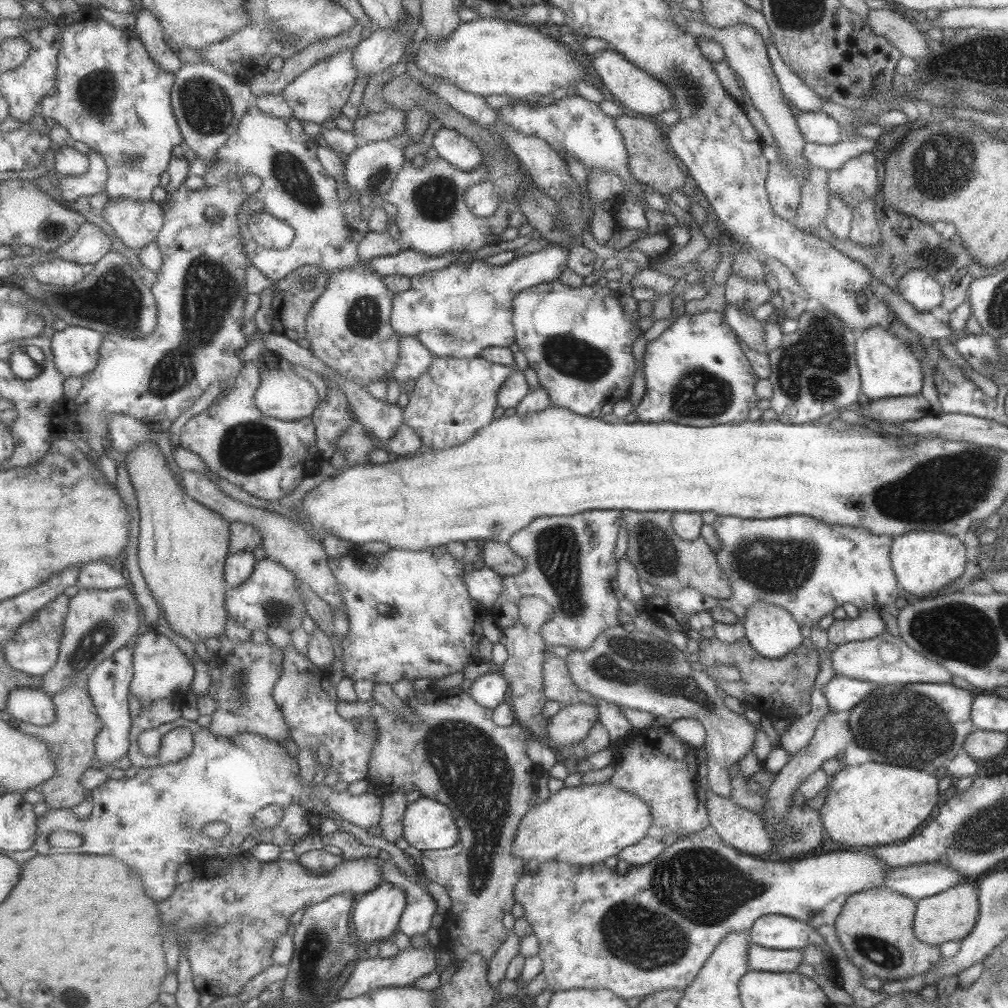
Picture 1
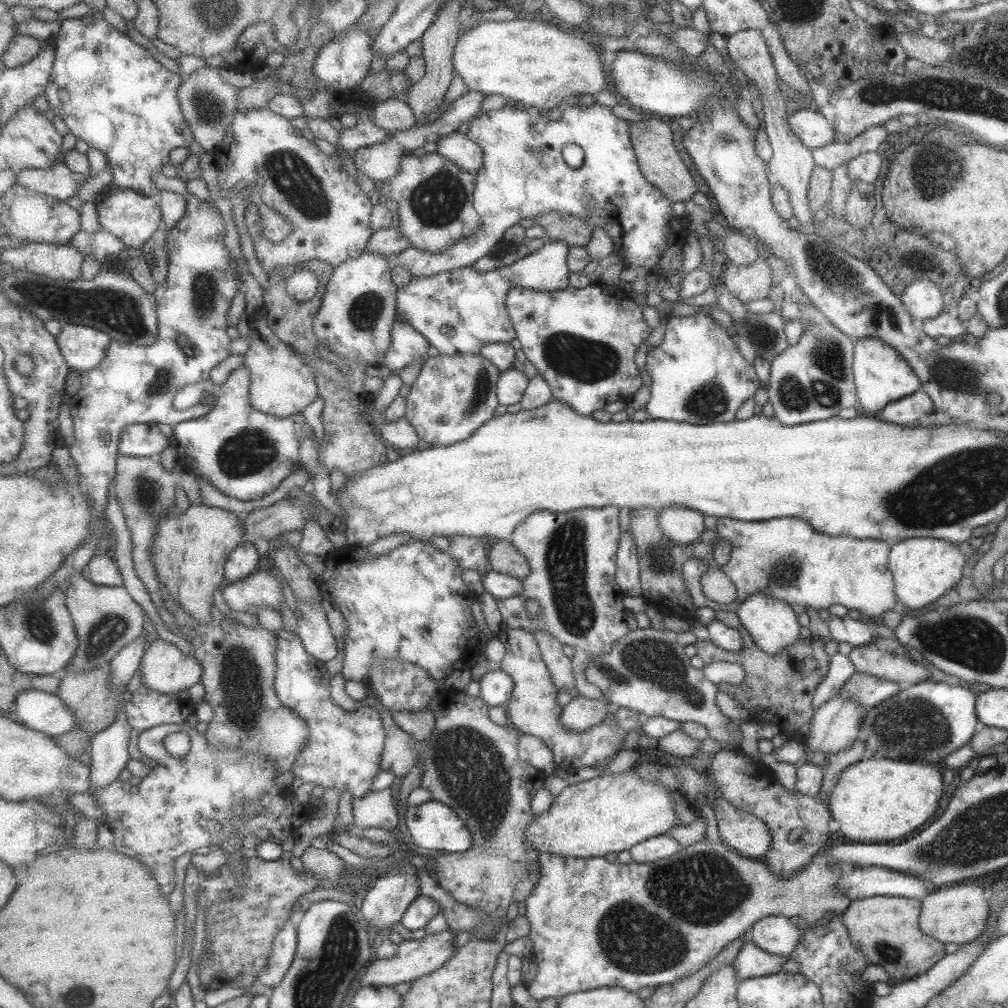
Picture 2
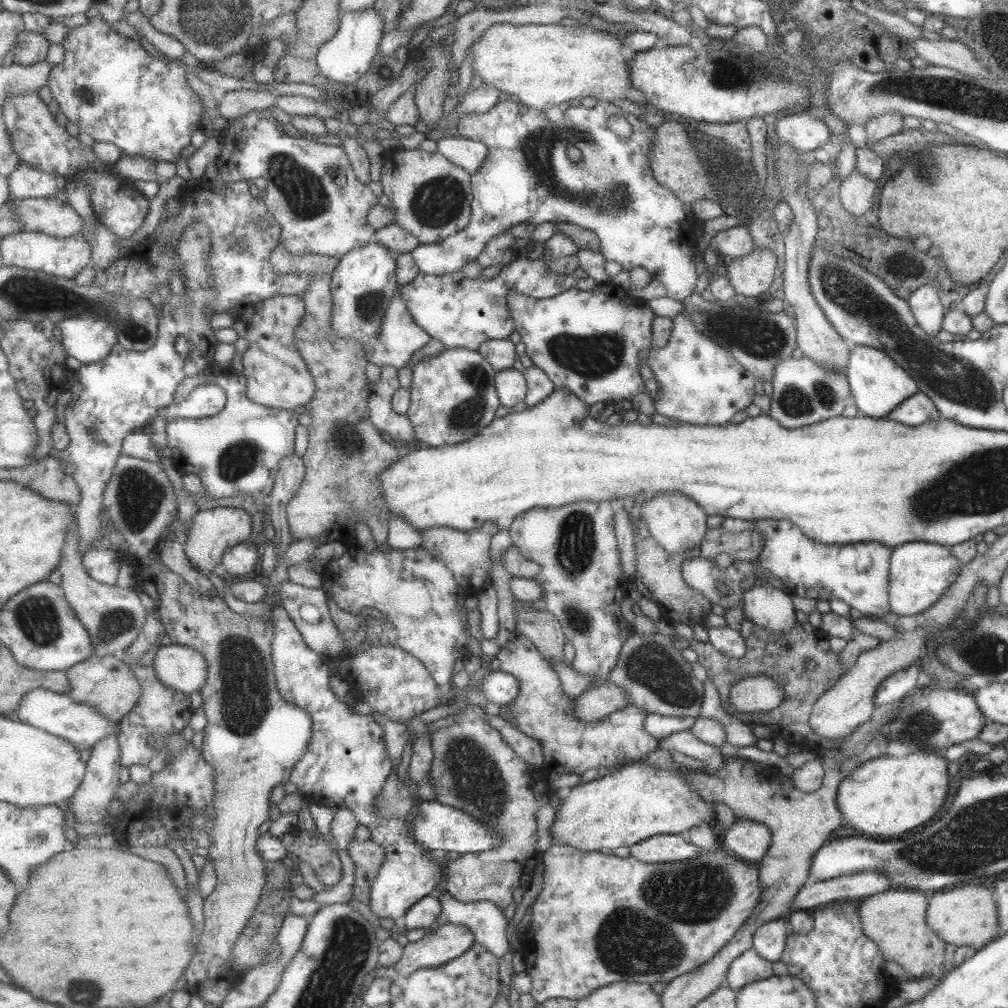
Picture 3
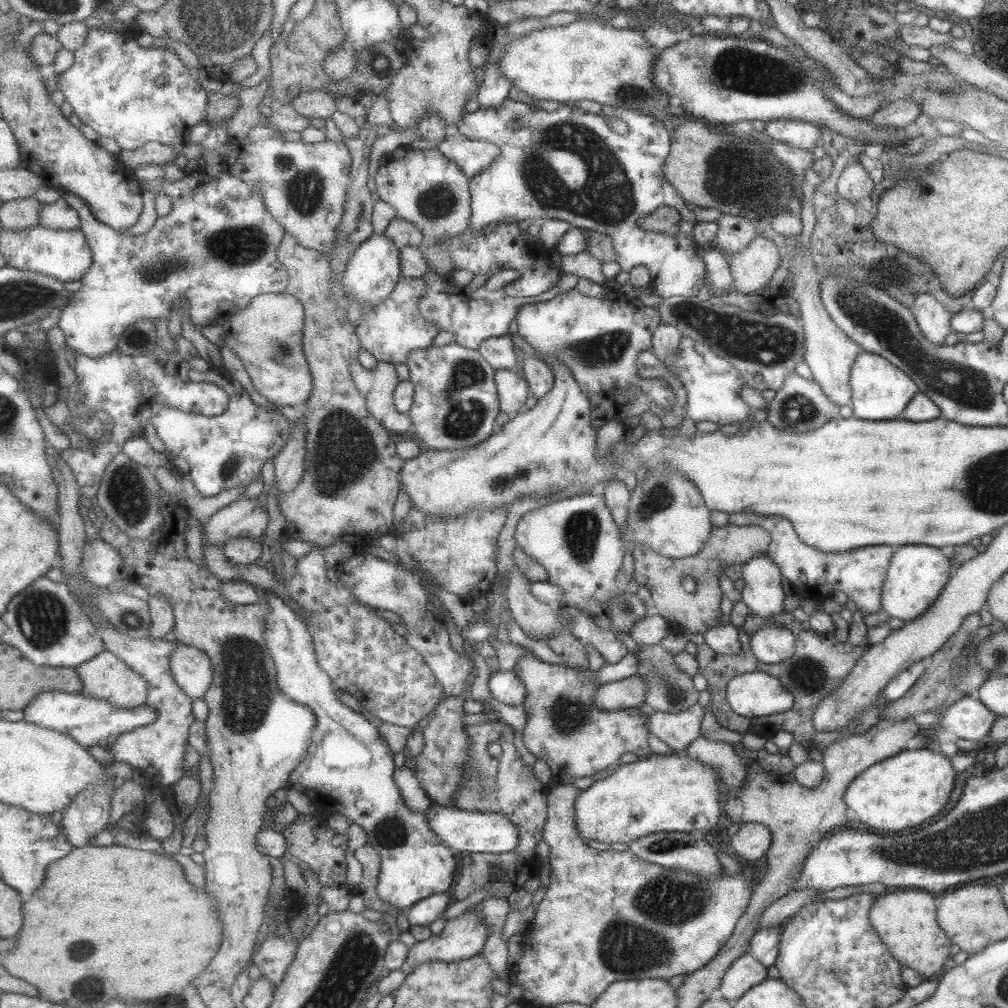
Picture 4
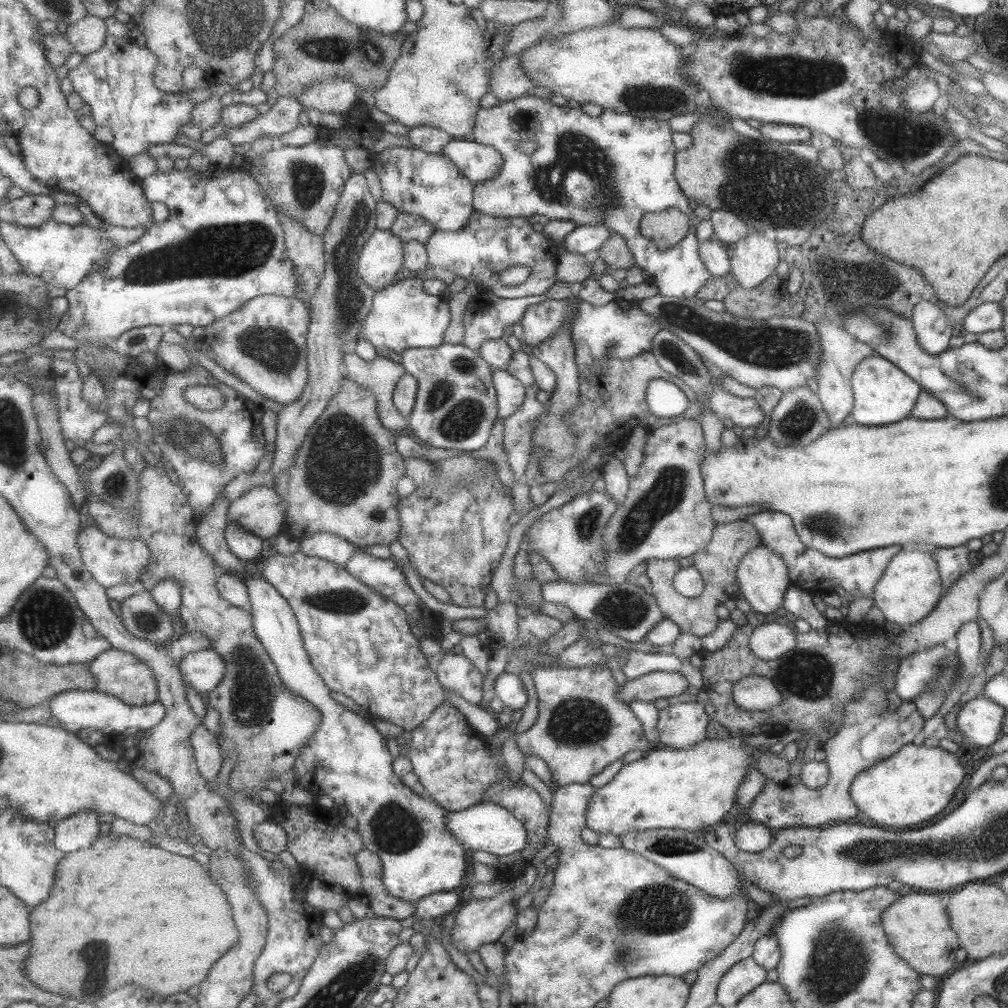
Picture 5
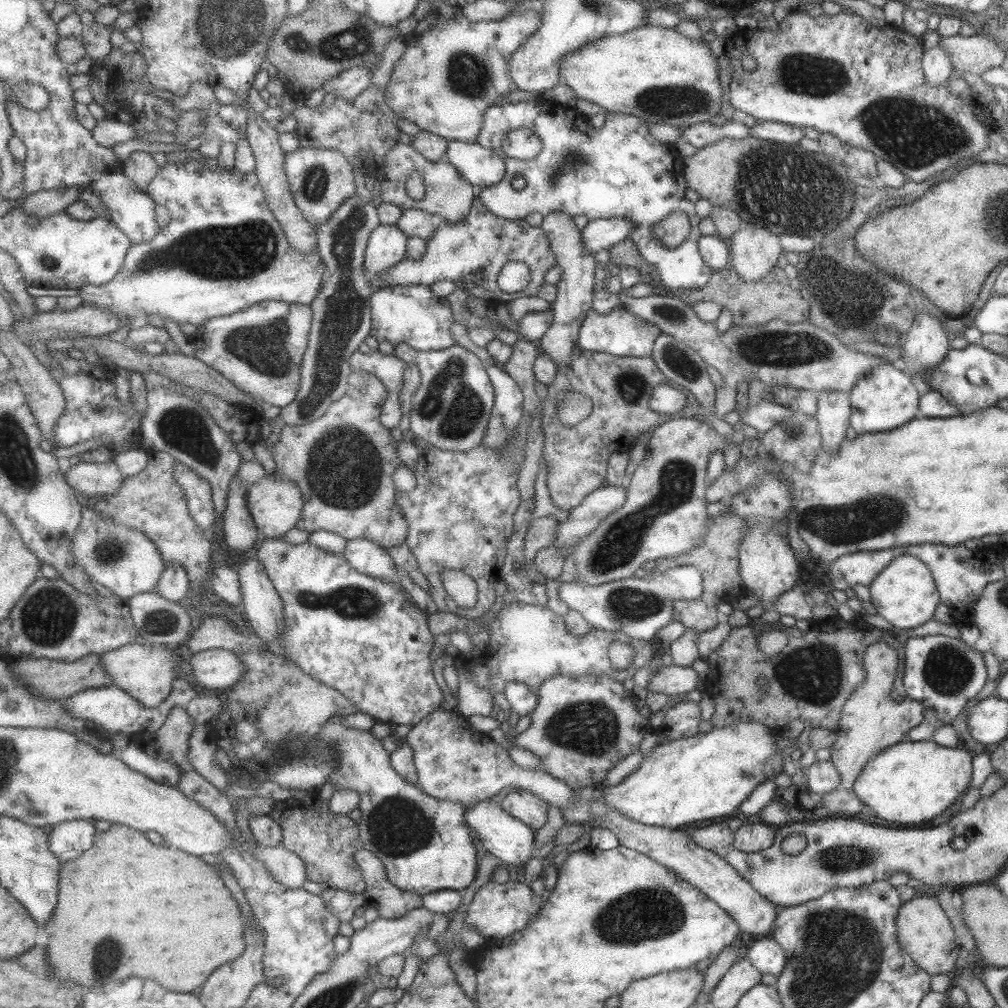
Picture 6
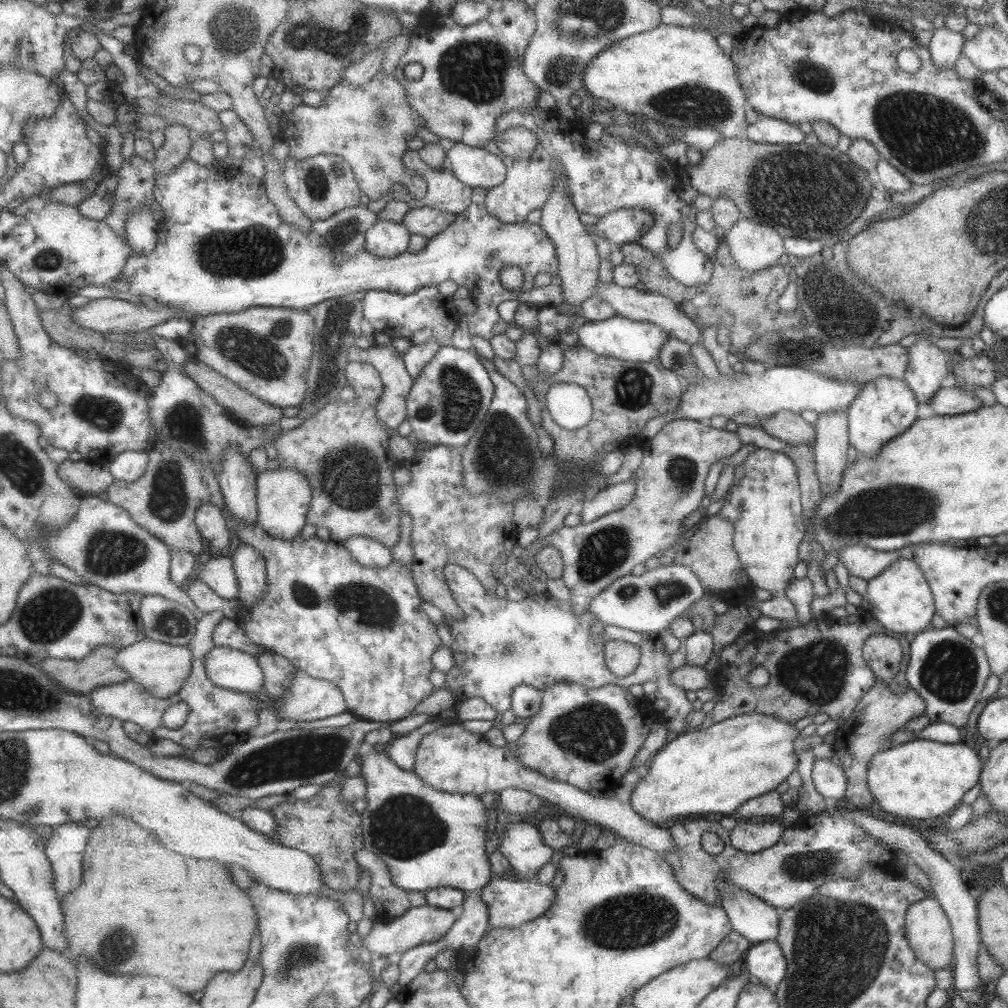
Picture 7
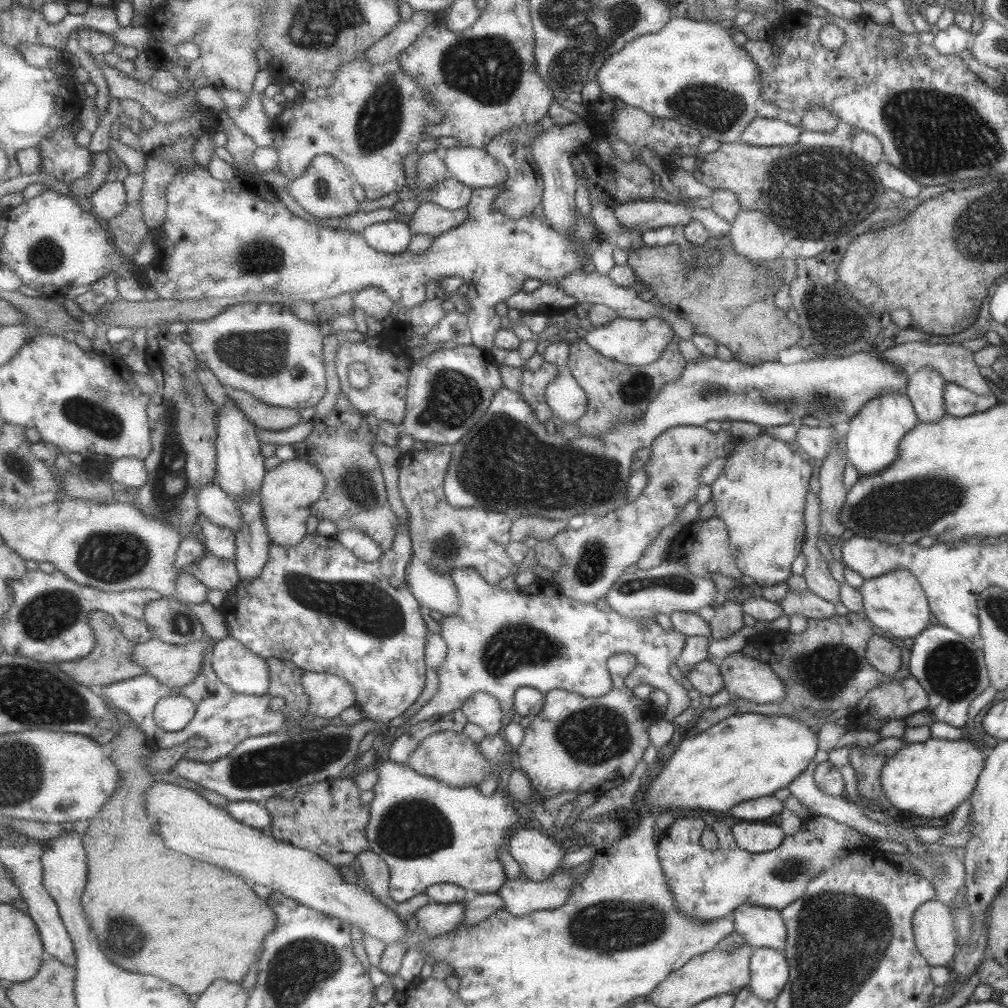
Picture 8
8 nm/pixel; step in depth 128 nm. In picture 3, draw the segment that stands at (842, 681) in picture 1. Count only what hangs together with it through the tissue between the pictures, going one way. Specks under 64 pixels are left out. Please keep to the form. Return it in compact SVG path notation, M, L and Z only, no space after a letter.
M915 664L886 676L877 685L873 699L874 706L898 702L910 694L916 688L915 679L919 670Z

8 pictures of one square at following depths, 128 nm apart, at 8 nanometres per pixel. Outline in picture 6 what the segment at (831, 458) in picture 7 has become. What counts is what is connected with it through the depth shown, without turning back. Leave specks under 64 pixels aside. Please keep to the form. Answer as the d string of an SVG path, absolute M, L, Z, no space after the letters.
M843 391L816 393L816 414L818 431L821 437L822 448L825 452L833 454L841 441L845 439L850 419L849 399Z

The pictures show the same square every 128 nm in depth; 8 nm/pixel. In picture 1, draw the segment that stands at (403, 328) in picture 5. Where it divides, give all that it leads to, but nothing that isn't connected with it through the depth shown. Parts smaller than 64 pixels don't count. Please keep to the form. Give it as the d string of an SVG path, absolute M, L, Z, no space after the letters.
M403 336L401 339L400 362L398 362L395 380L407 382L418 381L430 368L432 368L435 355L418 338Z

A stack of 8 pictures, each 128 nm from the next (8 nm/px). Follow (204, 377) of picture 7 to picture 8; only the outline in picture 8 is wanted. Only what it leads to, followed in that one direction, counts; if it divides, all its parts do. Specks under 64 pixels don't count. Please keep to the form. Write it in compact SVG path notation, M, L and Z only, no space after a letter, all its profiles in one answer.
M224 387L224 389L227 397L232 398L259 429L280 431L303 421L301 414L294 408L273 406L243 392L243 390L235 390L232 387Z

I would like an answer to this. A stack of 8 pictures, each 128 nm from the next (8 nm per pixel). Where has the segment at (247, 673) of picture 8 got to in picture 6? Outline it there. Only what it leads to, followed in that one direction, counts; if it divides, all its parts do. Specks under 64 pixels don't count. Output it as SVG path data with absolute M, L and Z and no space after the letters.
M223 648L196 653L190 665L192 680L199 688L210 691L228 690L246 673L246 667L237 654Z

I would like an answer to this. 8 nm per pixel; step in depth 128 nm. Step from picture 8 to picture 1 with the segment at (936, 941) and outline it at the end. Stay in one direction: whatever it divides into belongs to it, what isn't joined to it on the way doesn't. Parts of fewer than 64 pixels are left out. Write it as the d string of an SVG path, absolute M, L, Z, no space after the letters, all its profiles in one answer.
M879 887L846 898L834 920L834 929L844 955L864 978L876 976L889 985L899 985L910 976L929 971L939 958L939 945L920 942L912 931L915 899Z

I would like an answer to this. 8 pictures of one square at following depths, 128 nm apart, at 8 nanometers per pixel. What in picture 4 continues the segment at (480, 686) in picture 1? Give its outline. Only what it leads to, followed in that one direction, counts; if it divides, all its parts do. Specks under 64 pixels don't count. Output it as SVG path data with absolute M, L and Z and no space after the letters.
M496 671L489 679L490 701L519 706L524 704L528 695L523 679L515 671Z

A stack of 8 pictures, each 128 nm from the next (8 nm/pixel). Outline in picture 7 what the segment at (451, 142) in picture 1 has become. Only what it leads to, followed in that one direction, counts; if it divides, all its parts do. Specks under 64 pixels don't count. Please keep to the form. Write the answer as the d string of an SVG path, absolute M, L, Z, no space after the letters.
M451 143L446 154L449 169L467 186L492 189L508 178L505 161L486 148Z

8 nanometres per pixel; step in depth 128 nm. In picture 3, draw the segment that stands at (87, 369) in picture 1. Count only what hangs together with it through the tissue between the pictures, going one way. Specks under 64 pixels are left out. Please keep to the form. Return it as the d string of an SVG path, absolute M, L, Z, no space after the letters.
M98 314L68 318L59 322L58 326L68 356L82 364L105 360L120 342L110 320Z

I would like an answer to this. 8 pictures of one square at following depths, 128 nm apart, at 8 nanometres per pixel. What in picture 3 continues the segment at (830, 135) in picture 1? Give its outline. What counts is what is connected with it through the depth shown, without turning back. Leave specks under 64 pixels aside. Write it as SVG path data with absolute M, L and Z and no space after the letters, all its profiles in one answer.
M805 111L777 117L775 134L800 153L813 152L829 142L827 126L821 119L812 118Z

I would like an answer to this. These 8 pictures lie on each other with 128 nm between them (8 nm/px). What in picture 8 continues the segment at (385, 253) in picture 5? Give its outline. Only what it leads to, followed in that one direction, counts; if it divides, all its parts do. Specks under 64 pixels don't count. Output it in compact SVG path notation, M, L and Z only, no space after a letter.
M388 220L368 226L364 231L367 243L381 253L399 255L410 249L414 232L407 221Z

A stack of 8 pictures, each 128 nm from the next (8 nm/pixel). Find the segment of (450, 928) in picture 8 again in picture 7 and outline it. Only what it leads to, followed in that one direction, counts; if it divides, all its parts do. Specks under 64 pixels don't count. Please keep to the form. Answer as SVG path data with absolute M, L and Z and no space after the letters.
M427 904L425 906L413 907L404 915L394 917L391 922L389 920L387 922L373 921L371 931L361 938L363 946L360 950L367 949L371 957L375 956L375 954L378 954L378 956L399 957L416 946L443 938L455 924L459 914L458 911L435 908Z

